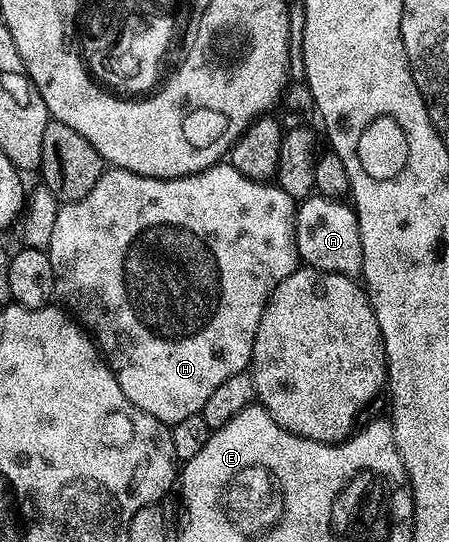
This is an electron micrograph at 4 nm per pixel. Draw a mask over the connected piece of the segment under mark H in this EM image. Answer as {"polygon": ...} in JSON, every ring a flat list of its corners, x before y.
{"polygon":[[231,163,212,165,192,177,174,179,143,177,125,169,105,168,98,183,90,187,90,195,61,204,58,211,58,220,54,222,54,235,50,235,46,250,50,267,54,267,55,300,96,342,96,348,107,361,114,379,118,379,118,387,122,387,122,395,126,395,126,399,130,399,134,407,146,411,146,415,154,415,154,419,162,424,174,426,182,419,200,413,206,399,210,399,214,390,221,383,226,383,230,375,238,375,251,366,254,335,258,335,258,323,262,319,268,296,276,290,278,283,282,283,282,279,286,279,297,269,300,261,300,252,296,250,297,204,279,185,246,179,246,175,242,175]]}

